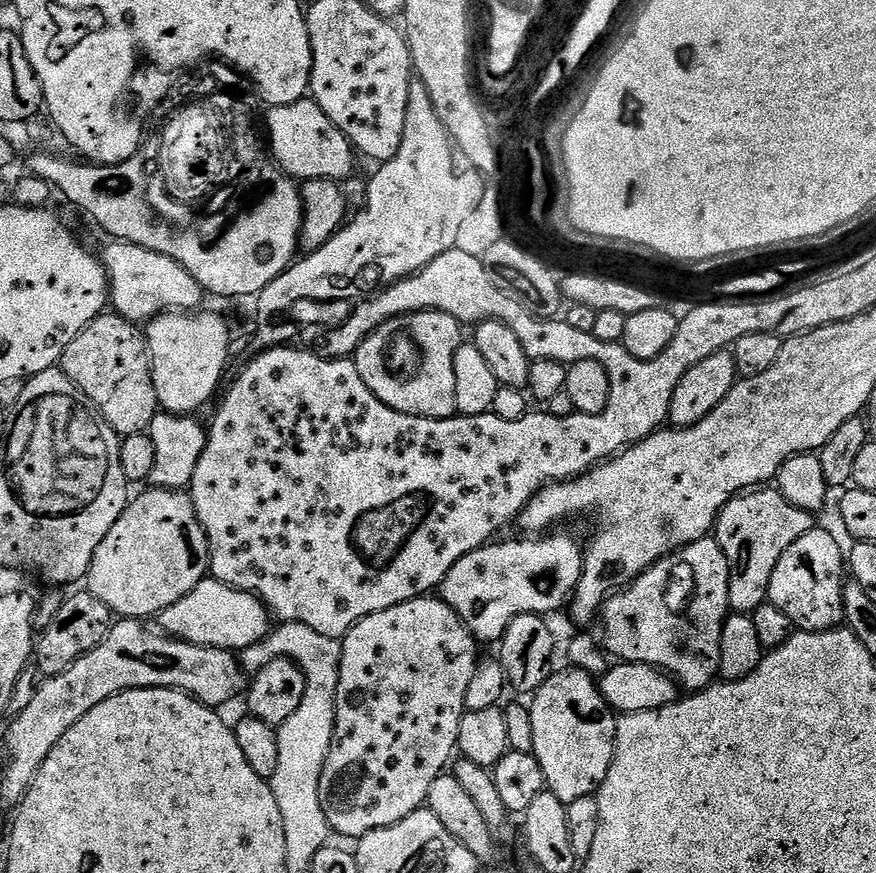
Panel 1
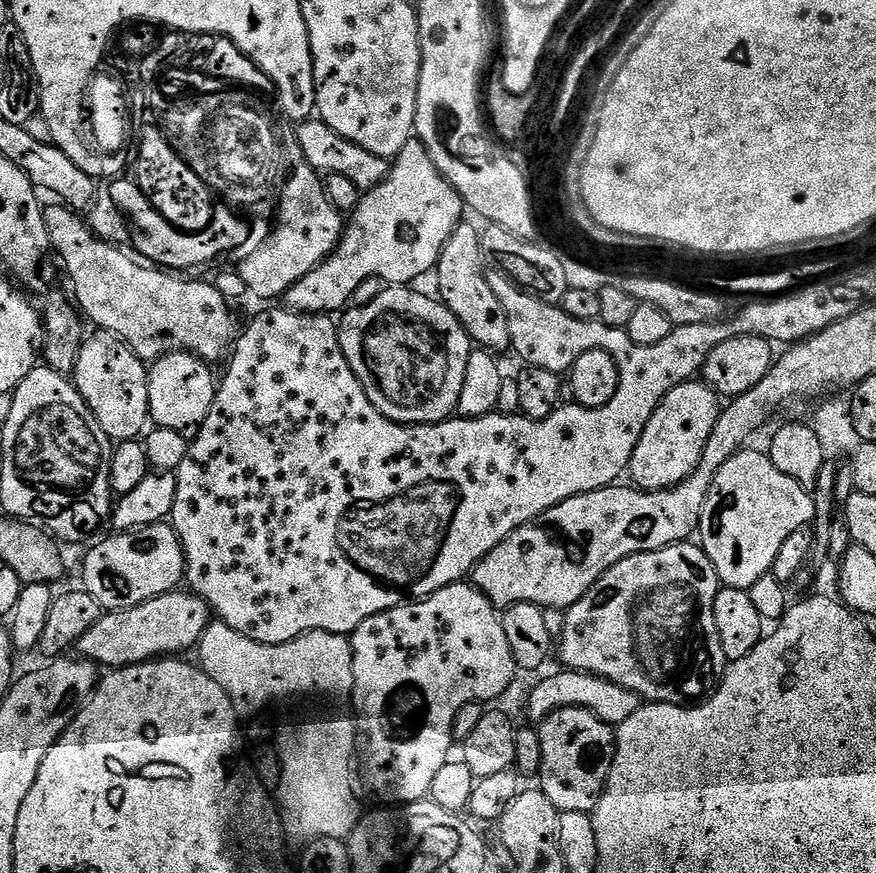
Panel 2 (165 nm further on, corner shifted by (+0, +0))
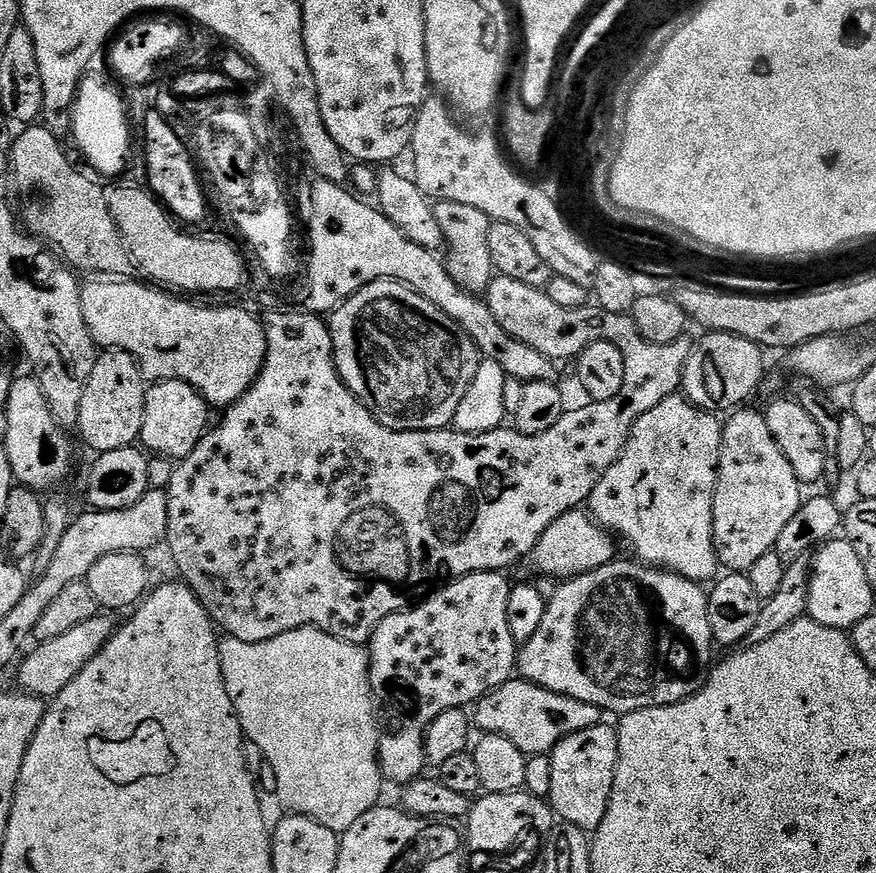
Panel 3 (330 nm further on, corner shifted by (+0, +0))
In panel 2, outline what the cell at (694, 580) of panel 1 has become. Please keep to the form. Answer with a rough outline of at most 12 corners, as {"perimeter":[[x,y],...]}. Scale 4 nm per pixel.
{"perimeter":[[696,542],[618,562],[559,663],[695,706],[730,663]]}

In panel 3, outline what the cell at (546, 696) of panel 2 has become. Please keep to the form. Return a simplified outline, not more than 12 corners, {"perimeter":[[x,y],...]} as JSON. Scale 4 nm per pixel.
{"perimeter":[[523,678],[475,705],[481,733],[527,757],[602,720],[590,702]]}

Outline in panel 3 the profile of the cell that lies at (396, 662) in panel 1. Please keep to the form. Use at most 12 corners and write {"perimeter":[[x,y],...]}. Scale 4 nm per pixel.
{"perimeter":[[500,572],[390,614],[366,645],[396,704],[380,771],[421,779],[424,735],[513,679]]}

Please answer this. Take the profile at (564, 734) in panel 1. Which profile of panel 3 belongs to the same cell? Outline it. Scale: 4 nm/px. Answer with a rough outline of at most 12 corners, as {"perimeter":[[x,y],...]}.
{"perimeter":[[607,722],[551,750],[547,803],[563,823],[595,832],[618,766]]}

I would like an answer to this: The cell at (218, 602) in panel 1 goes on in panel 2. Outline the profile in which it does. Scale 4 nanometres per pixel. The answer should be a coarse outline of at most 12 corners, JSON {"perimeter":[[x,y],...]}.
{"perimeter":[[188,590],[105,611],[75,651],[104,670],[199,645],[205,600]]}

